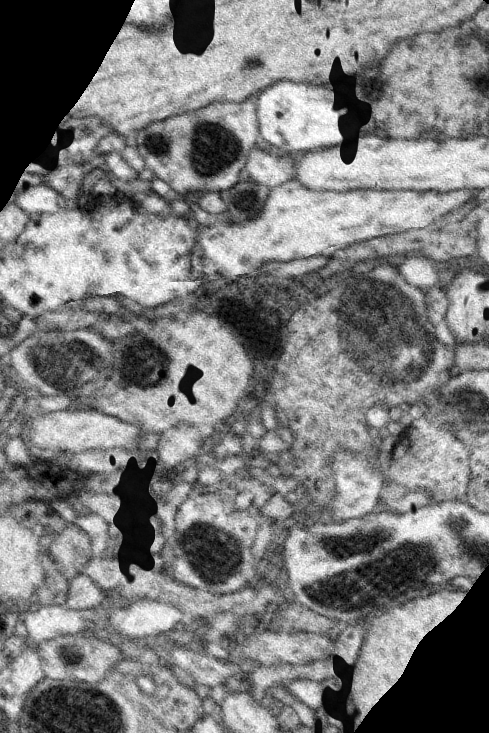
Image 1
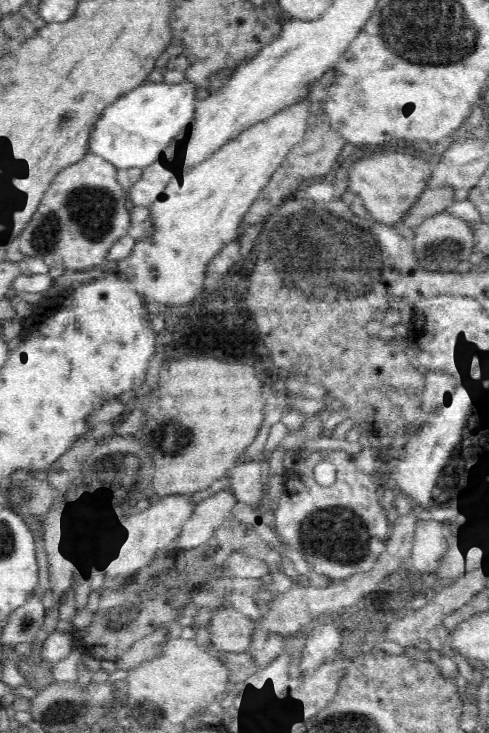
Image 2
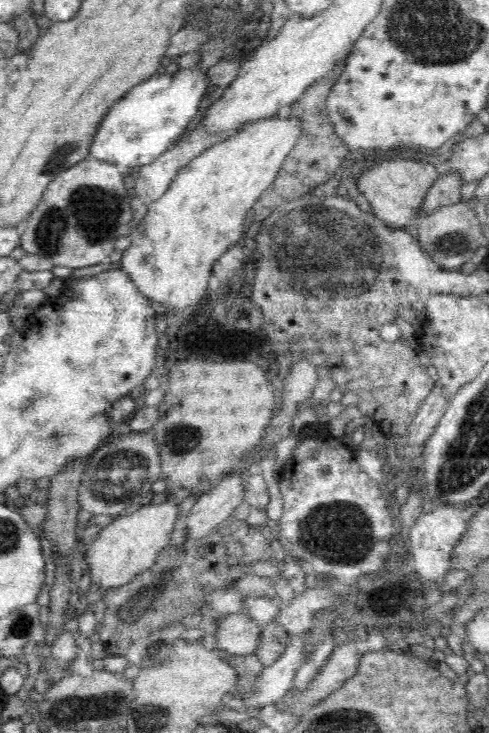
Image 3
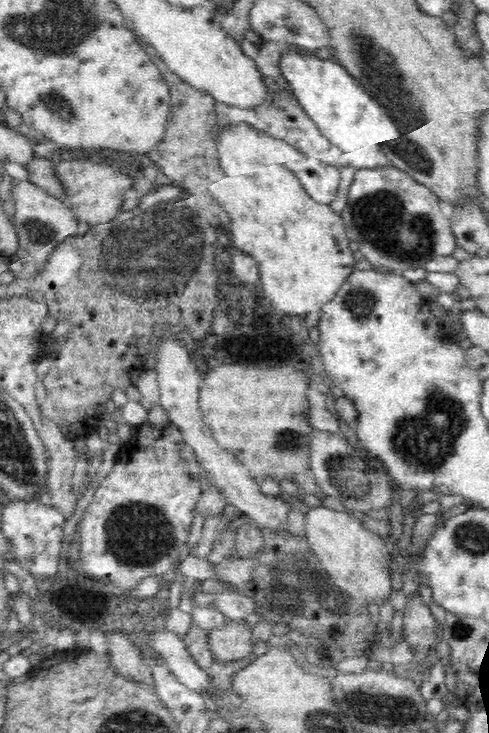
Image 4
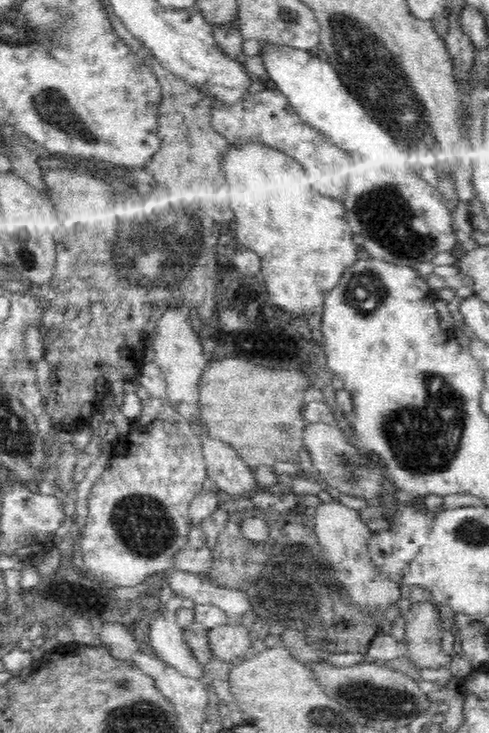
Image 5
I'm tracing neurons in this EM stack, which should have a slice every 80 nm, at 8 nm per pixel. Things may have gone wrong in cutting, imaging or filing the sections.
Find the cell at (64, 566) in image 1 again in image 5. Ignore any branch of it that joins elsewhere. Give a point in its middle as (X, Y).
(228, 643)

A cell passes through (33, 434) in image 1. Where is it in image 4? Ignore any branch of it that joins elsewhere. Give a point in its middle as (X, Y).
(357, 562)

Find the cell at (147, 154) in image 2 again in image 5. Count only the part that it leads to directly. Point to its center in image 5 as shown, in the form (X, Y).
(315, 91)

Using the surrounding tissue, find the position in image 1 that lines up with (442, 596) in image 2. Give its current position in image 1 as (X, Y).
(259, 667)

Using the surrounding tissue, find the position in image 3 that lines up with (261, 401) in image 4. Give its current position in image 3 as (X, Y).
(216, 396)

